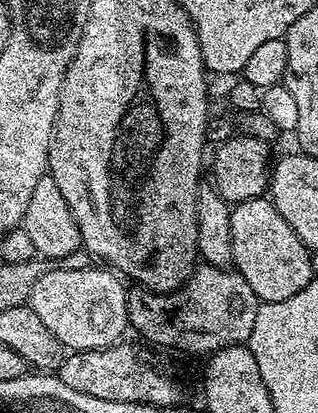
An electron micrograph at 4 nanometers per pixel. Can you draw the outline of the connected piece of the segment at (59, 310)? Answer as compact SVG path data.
M104 266L84 270L51 270L38 278L26 300L65 349L85 352L111 348L121 343L120 335L130 328L128 292L123 283L125 281L115 271Z

